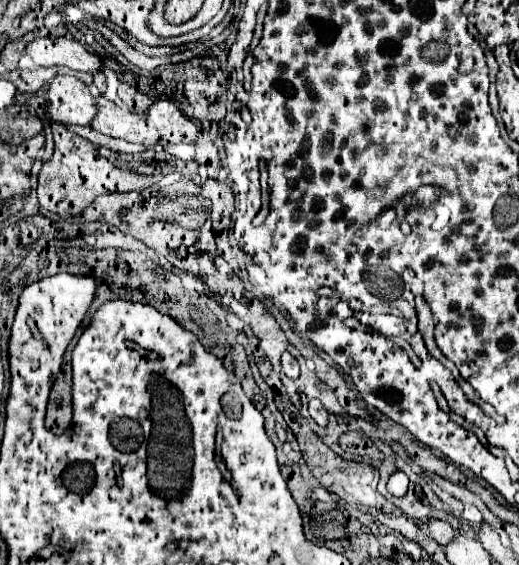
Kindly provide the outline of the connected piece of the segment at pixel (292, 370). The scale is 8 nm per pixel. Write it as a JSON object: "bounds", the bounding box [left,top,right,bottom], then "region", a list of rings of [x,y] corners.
{"bounds":[281,352,300,379],"region":[[[284,352],[281,356],[281,366],[284,373],[292,379],[300,376],[300,367],[297,360],[288,352]]]}

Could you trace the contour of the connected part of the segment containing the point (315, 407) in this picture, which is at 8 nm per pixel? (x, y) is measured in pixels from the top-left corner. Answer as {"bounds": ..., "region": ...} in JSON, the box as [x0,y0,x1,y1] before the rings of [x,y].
{"bounds":[308,403,328,427],"region":[[[310,403],[310,405],[308,405],[308,411],[310,411],[310,417],[312,417],[320,427],[326,427],[326,425],[328,425],[328,411],[324,409],[322,403]]]}

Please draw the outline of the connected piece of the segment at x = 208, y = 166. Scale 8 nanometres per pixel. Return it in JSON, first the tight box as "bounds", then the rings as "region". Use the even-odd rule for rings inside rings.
{"bounds":[196,129,220,180],"region":[[[203,129],[196,143],[196,161],[199,164],[198,174],[202,180],[206,178],[219,179],[220,159],[215,151],[215,145],[209,138],[207,130]]]}

